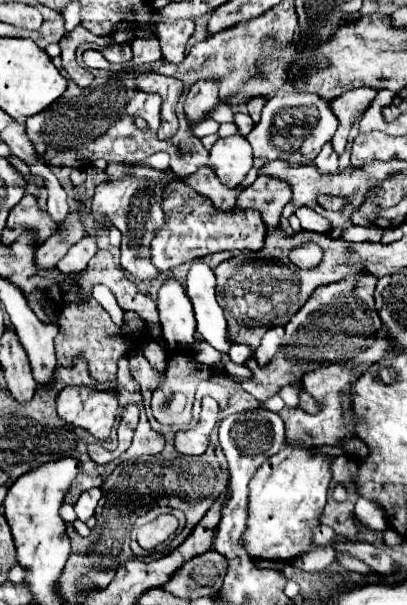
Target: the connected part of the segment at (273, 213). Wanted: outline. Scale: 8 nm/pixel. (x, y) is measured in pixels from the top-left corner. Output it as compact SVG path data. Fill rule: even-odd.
M258 177L254 185L250 185L246 191L238 195L236 207L260 211L270 231L278 227L280 213L288 201L290 201L290 187L286 187L284 183L270 183L270 179Z

